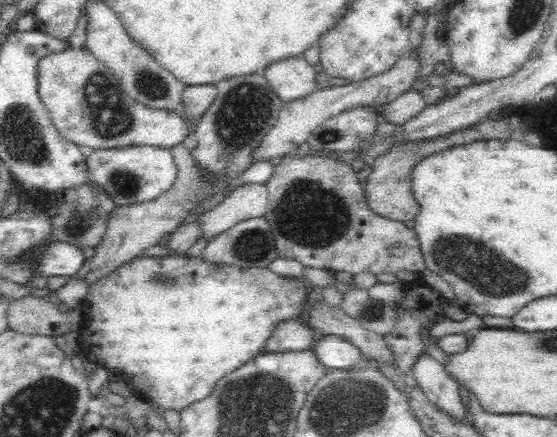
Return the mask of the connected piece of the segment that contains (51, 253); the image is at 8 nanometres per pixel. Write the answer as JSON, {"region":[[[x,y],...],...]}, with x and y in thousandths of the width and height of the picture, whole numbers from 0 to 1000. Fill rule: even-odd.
{"region":[[[117,551],[92,561],[77,590],[77,604],[72,606],[77,632],[111,629],[118,638],[131,634],[151,602],[160,602],[149,568]]]}

